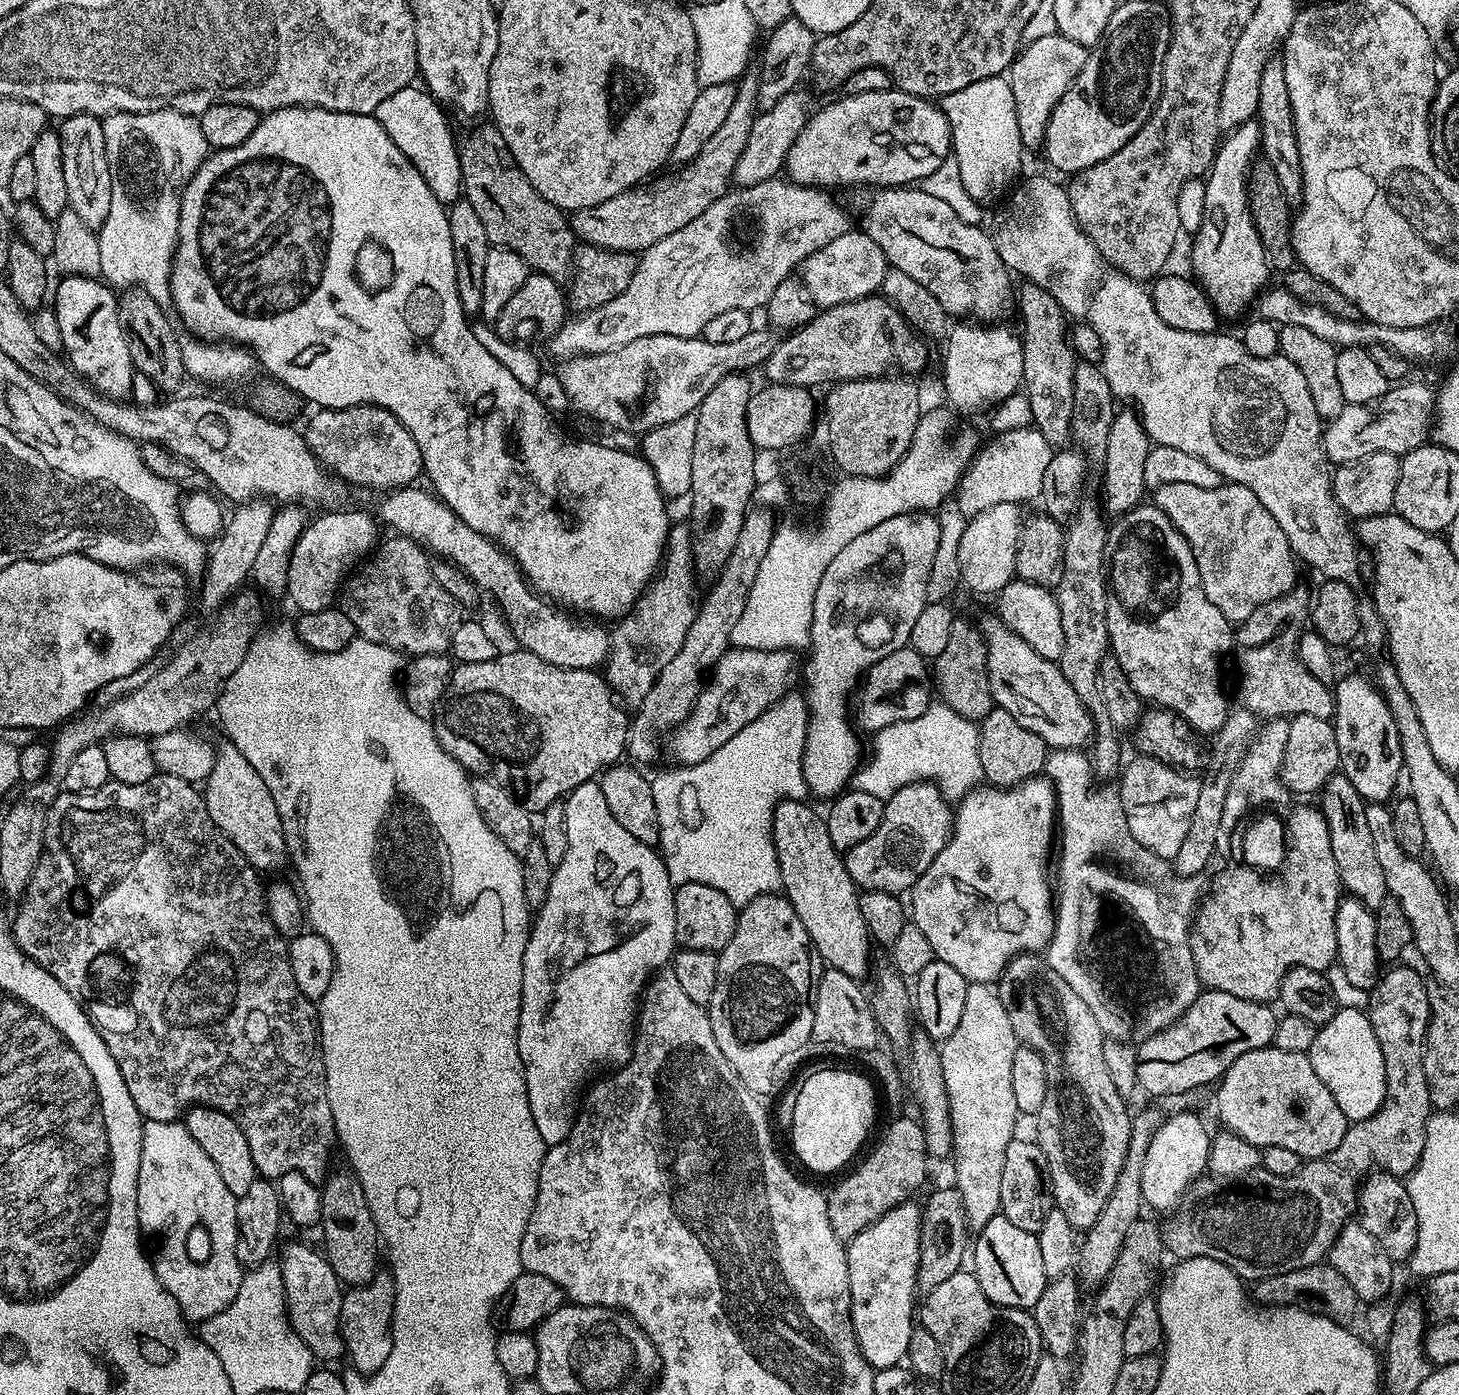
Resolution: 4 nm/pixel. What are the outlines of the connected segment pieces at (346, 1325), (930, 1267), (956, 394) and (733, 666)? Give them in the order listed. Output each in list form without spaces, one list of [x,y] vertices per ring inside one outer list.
[[[378,1274],[369,1284],[352,1286],[342,1298],[340,1333],[344,1335],[344,1347],[351,1367],[367,1374],[381,1370],[390,1355],[392,1344],[392,1311],[395,1302],[395,1286],[391,1275]]]
[[[954,1186],[934,1191],[923,1203],[921,1209],[923,1229],[920,1237],[920,1258],[917,1268],[917,1289],[921,1293],[930,1290],[946,1282],[956,1272],[961,1271],[963,1260],[965,1263],[970,1242],[970,1229],[965,1218],[965,1208],[962,1206],[962,1198]]]
[[[972,320],[951,325],[945,339],[944,388],[953,409],[964,412],[987,409],[1021,389],[1025,372],[1023,339],[1002,325],[998,322],[986,325]]]
[[[755,646],[736,647],[729,647],[722,658],[718,658],[710,679],[698,694],[692,712],[667,741],[667,751],[672,751],[672,756],[676,759],[673,761],[677,765],[697,764],[710,758],[710,754],[714,754],[718,746],[730,742],[730,738],[734,738],[742,726],[754,722],[754,718],[761,716],[771,704],[777,704],[797,687],[798,664],[796,668],[795,651],[787,648],[770,650]]]

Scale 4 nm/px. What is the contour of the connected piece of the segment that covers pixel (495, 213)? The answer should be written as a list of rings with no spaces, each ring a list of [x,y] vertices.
[[[485,122],[481,128],[476,128],[469,134],[465,144],[463,141],[460,165],[464,183],[463,199],[468,200],[470,206],[474,206],[474,211],[478,213],[478,218],[482,218],[482,226],[486,230],[489,245],[514,250],[514,254],[518,254],[532,272],[541,272],[561,282],[567,281],[574,267],[572,259],[578,243],[569,217],[564,209],[546,202],[546,198],[542,198],[542,194],[538,194],[538,190],[534,190],[534,186],[530,186],[530,178],[526,178],[526,174],[522,174],[522,170],[518,166],[518,162],[514,162],[506,142],[495,124]]]

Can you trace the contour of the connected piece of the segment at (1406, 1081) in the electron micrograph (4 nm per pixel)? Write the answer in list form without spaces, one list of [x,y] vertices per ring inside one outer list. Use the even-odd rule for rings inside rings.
[[[1392,966],[1388,973],[1386,971],[1379,977],[1375,987],[1371,989],[1368,997],[1368,1021],[1374,1030],[1374,1038],[1378,1038],[1378,1046],[1382,1046],[1382,1062],[1386,1062],[1386,1094],[1380,1109],[1374,1115],[1365,1120],[1357,1120],[1349,1123],[1348,1132],[1342,1138],[1342,1146],[1338,1146],[1338,1150],[1334,1150],[1325,1156],[1319,1156],[1317,1160],[1304,1160],[1300,1168],[1294,1174],[1289,1176],[1275,1176],[1272,1173],[1263,1170],[1257,1171],[1251,1177],[1252,1180],[1252,1196],[1248,1192],[1240,1192],[1236,1197],[1224,1196],[1221,1200],[1216,1200],[1213,1204],[1208,1204],[1205,1208],[1197,1210],[1193,1216],[1184,1216],[1181,1220],[1172,1220],[1168,1225],[1163,1225],[1162,1235],[1164,1237],[1164,1247],[1169,1253],[1173,1252],[1176,1258],[1180,1260],[1189,1260],[1190,1258],[1214,1258],[1218,1262],[1222,1262],[1226,1266],[1230,1266],[1230,1270],[1234,1270],[1237,1276],[1245,1282],[1255,1282],[1262,1278],[1270,1278],[1274,1274],[1286,1274],[1290,1270],[1298,1270],[1305,1268],[1311,1264],[1321,1263],[1327,1257],[1328,1252],[1332,1248],[1332,1243],[1338,1238],[1338,1234],[1344,1228],[1344,1225],[1353,1219],[1354,1213],[1358,1208],[1358,1197],[1360,1195],[1360,1185],[1365,1176],[1369,1175],[1373,1170],[1388,1172],[1392,1176],[1401,1178],[1407,1177],[1416,1169],[1416,1164],[1422,1158],[1422,1146],[1426,1146],[1426,1122],[1430,1113],[1433,1111],[1430,1102],[1430,1090],[1426,1082],[1426,1070],[1424,1069],[1424,1044],[1428,1040],[1428,1019],[1430,1018],[1430,1010],[1432,1009],[1432,1000],[1428,996],[1428,988],[1424,985],[1424,980],[1412,968],[1396,968],[1400,966]]]

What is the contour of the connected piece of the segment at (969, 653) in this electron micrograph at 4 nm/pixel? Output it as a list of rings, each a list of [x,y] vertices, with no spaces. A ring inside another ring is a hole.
[[[957,618],[950,630],[950,642],[946,650],[936,656],[930,671],[939,699],[962,718],[979,722],[992,712],[994,701],[986,670],[986,642],[983,631],[977,625],[975,628],[970,621]]]

